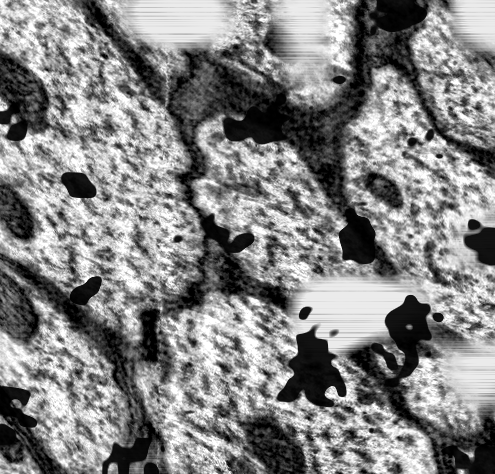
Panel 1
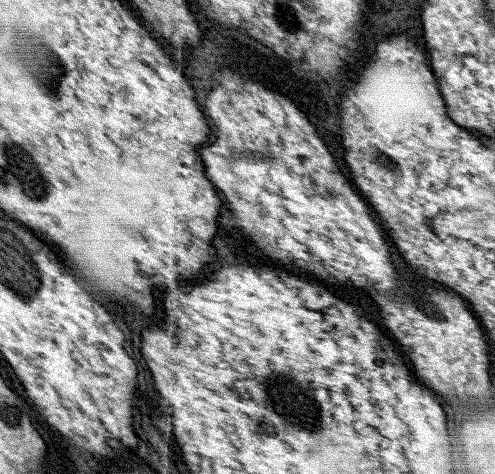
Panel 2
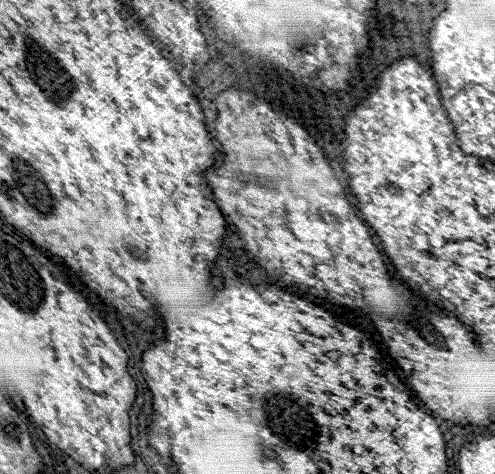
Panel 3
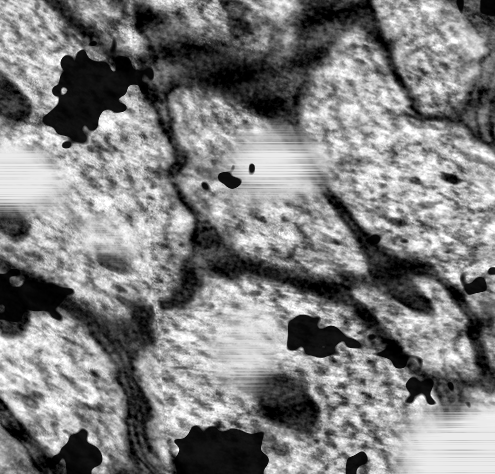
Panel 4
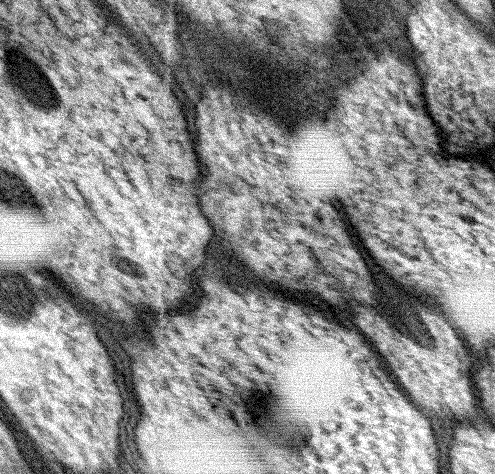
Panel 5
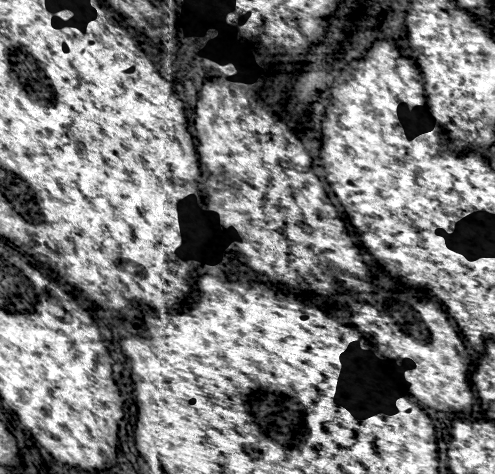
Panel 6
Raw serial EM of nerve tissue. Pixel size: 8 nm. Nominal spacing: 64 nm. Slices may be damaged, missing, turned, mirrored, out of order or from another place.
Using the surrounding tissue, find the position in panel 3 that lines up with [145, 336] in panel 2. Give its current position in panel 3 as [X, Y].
[146, 356]

